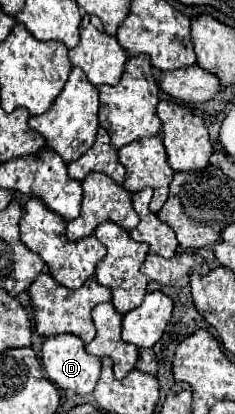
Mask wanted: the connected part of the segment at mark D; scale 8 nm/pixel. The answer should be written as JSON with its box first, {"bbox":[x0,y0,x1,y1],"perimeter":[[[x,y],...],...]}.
{"bbox":[41,334,101,394],"perimeter":[[[55,334],[47,336],[41,348],[41,362],[47,372],[47,378],[57,384],[61,390],[73,390],[75,394],[91,394],[101,370],[101,360],[93,354],[87,354],[85,342],[81,338],[73,338],[73,334]]]}

